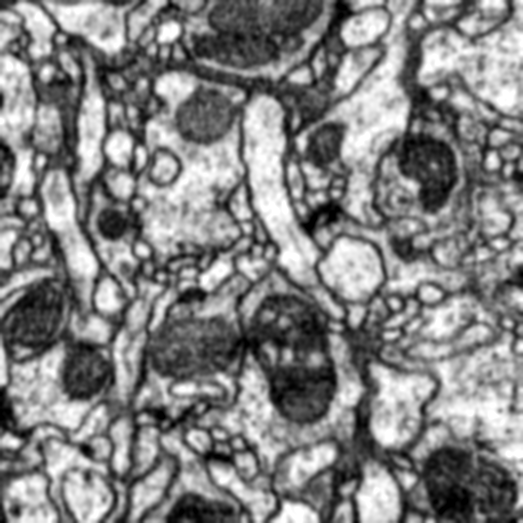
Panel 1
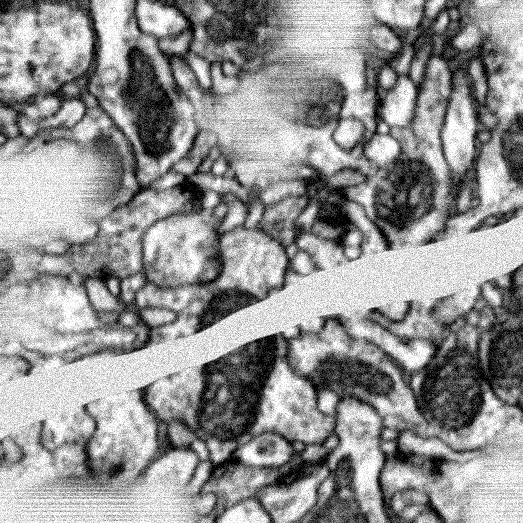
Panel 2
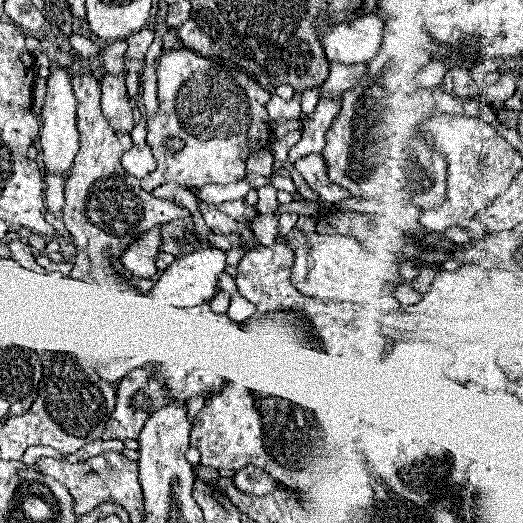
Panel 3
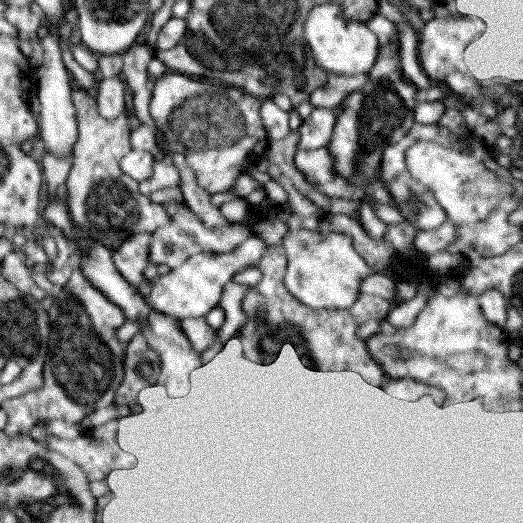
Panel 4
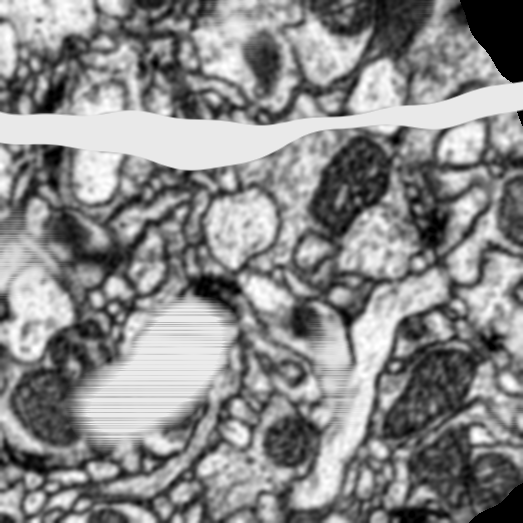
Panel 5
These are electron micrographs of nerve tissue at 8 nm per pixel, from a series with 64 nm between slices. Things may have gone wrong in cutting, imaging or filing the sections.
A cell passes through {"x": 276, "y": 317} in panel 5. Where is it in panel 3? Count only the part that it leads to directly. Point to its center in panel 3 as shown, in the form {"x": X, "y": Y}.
{"x": 193, "y": 279}

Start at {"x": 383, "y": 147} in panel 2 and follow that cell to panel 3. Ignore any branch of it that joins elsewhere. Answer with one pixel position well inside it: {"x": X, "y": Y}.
{"x": 139, "y": 162}

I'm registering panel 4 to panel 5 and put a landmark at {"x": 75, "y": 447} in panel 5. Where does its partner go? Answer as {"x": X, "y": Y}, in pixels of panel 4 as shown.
{"x": 210, "y": 17}

